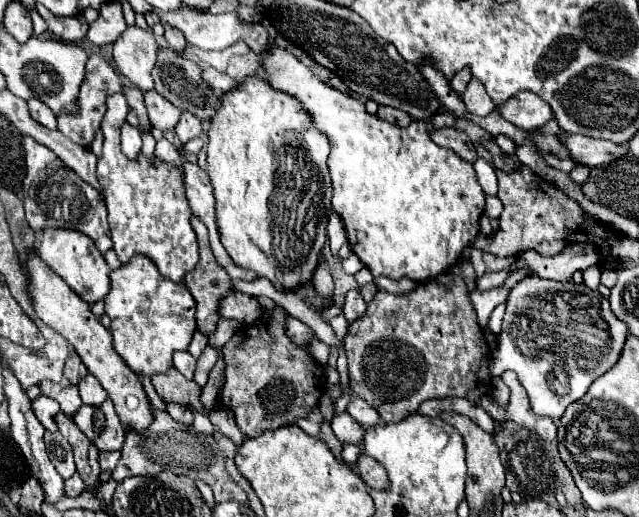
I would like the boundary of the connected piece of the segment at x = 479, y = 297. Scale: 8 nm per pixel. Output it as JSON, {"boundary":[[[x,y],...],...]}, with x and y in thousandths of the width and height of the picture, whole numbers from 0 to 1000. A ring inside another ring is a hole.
{"boundary":[[[815,520],[795,534],[787,551],[765,559],[765,563],[737,563],[734,578],[746,605],[748,625],[753,632],[762,629],[768,602],[784,586],[790,586],[798,561],[829,528],[825,520]]]}

